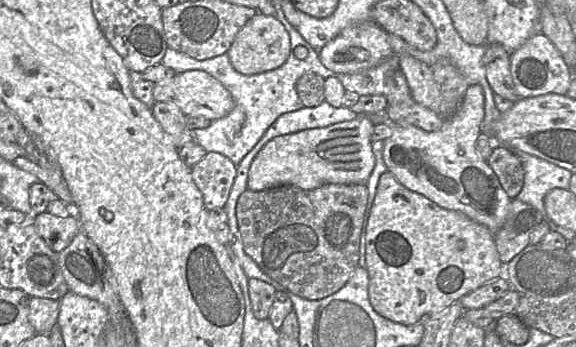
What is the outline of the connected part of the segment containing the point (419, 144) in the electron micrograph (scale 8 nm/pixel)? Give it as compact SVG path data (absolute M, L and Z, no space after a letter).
M479 84L469 85L459 108L451 117L444 119L444 123L439 130L429 132L429 131L425 131L423 129L420 129L420 128L412 126L412 125L395 126L391 136L389 136L388 138L386 138L384 140L383 159L387 166L388 171L393 173L393 175L396 177L396 179L403 186L405 186L409 190L412 190L414 192L424 195L425 197L429 198L430 200L432 200L434 203L436 203L437 205L439 205L442 208L449 209L449 210L455 210L455 211L465 214L472 220L485 225L486 227L489 228L489 230L492 233L495 234L495 232L501 228L501 226L504 224L504 222L507 219L509 209L510 209L511 198L508 196L508 194L503 189L497 175L495 174L493 169L490 167L488 162L486 162L477 152L476 140L481 132L481 122L482 122L483 118L484 118L483 88Z

